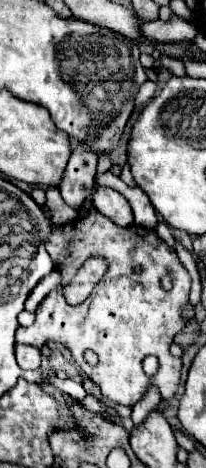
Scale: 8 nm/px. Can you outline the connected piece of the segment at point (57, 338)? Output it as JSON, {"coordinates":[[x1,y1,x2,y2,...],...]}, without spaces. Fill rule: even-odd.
{"coordinates":[[90,208,86,218,54,228,54,234,46,240,46,250,54,258,54,266,62,272,62,288,68,286,82,264,94,256,104,258,108,270,86,302,78,306,66,304,62,288,50,292,38,306,34,324,18,328,16,342,36,348,42,348,46,342,64,344,108,402,132,408,144,398,150,386,156,386,162,398,172,398,180,382,182,360,174,358,168,348,174,334,186,326,180,308,188,302,190,294,190,274,180,264,178,256,156,236,154,230,136,224,128,228,114,226,114,222,102,218,94,208],[164,276,174,280,172,290,162,288],[86,350,98,354,98,366,88,366,84,362,82,354],[148,354,154,354,160,360,160,368,152,378,142,370,142,360]]}

